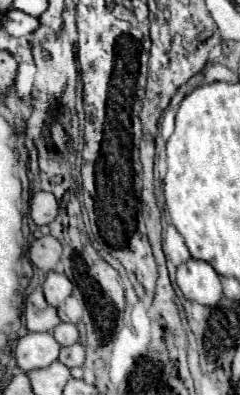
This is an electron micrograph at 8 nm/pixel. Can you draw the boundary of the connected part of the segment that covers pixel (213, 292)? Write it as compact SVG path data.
M190 260L178 266L176 284L186 300L198 302L202 306L214 306L222 298L220 276L208 262Z

